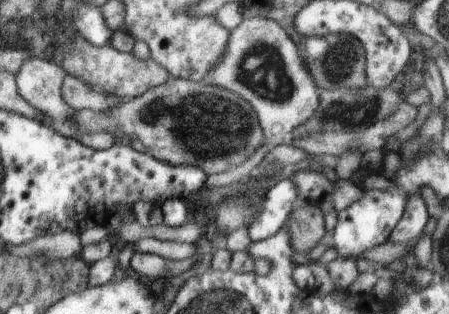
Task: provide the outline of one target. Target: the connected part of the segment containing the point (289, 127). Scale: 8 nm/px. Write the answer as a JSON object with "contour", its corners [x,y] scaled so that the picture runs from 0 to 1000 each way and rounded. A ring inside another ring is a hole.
{"contour":[[[561,54],[541,61],[517,96],[497,191],[461,236],[459,258],[541,309],[570,357],[588,443],[584,462],[526,541],[463,557],[448,599],[454,621],[479,596],[499,596],[550,567],[612,465],[644,452],[648,420],[702,357],[715,287],[677,197],[675,175],[617,67]]]}

